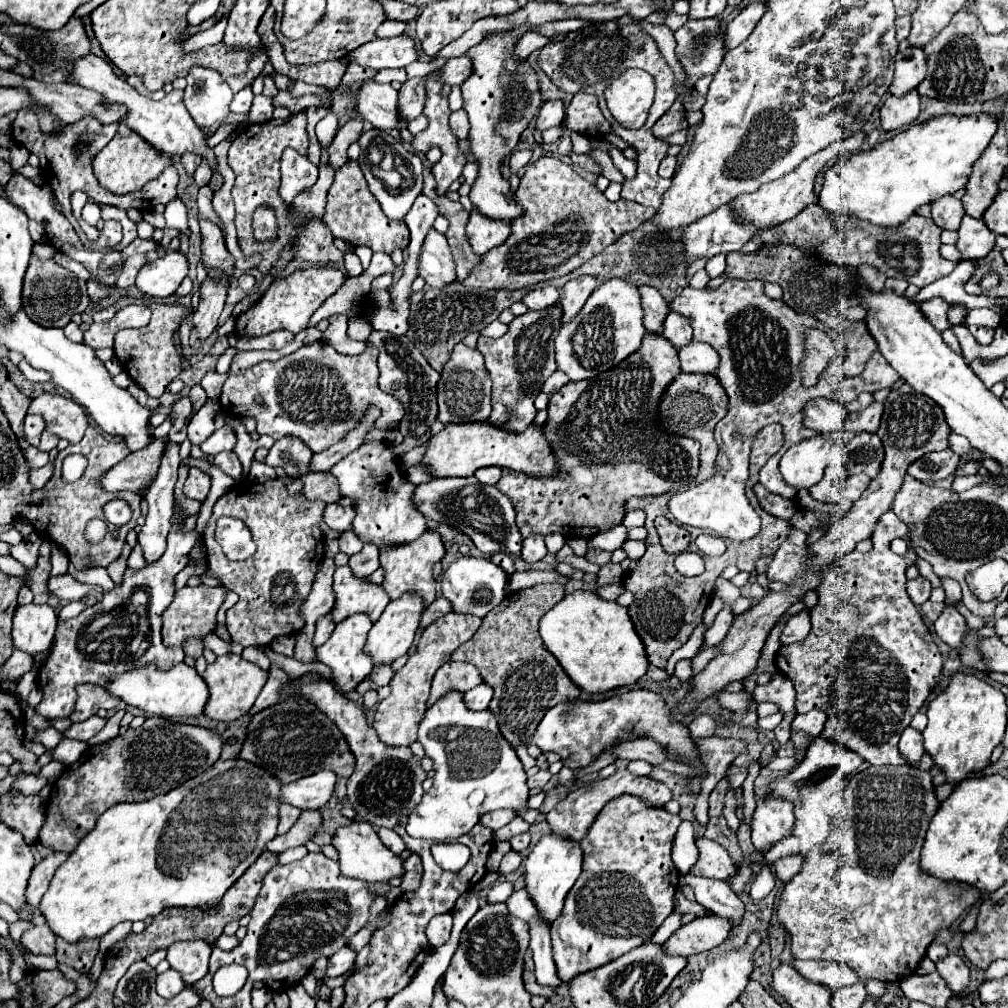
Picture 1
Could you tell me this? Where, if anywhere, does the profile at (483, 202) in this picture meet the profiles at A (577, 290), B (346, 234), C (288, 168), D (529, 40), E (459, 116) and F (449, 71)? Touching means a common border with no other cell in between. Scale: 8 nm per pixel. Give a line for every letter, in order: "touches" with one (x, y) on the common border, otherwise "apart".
A: apart
B: apart
C: apart
D: touches (521, 37)
E: touches (468, 120)
F: touches (470, 69)

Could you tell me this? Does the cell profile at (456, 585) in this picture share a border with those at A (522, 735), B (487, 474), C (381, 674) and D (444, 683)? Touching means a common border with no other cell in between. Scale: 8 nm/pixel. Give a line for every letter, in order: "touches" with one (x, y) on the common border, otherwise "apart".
A: touches (495, 606)
B: apart
C: apart
D: apart

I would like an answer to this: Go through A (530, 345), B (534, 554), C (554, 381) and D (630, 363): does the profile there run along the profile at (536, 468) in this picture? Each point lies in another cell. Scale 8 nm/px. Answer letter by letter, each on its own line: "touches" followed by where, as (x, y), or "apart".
A: touches (507, 428)
B: apart
C: apart
D: touches (554, 458)

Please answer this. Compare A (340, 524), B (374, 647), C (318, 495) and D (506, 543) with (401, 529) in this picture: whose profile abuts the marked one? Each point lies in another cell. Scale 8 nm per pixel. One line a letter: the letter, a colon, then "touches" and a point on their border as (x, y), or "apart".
A: touches (354, 516)
B: apart
C: touches (336, 482)
D: touches (415, 503)

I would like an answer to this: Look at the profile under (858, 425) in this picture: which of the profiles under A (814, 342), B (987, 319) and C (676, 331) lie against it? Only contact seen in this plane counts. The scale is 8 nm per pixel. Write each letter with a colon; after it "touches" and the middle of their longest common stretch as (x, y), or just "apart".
A: apart
B: apart
C: apart

